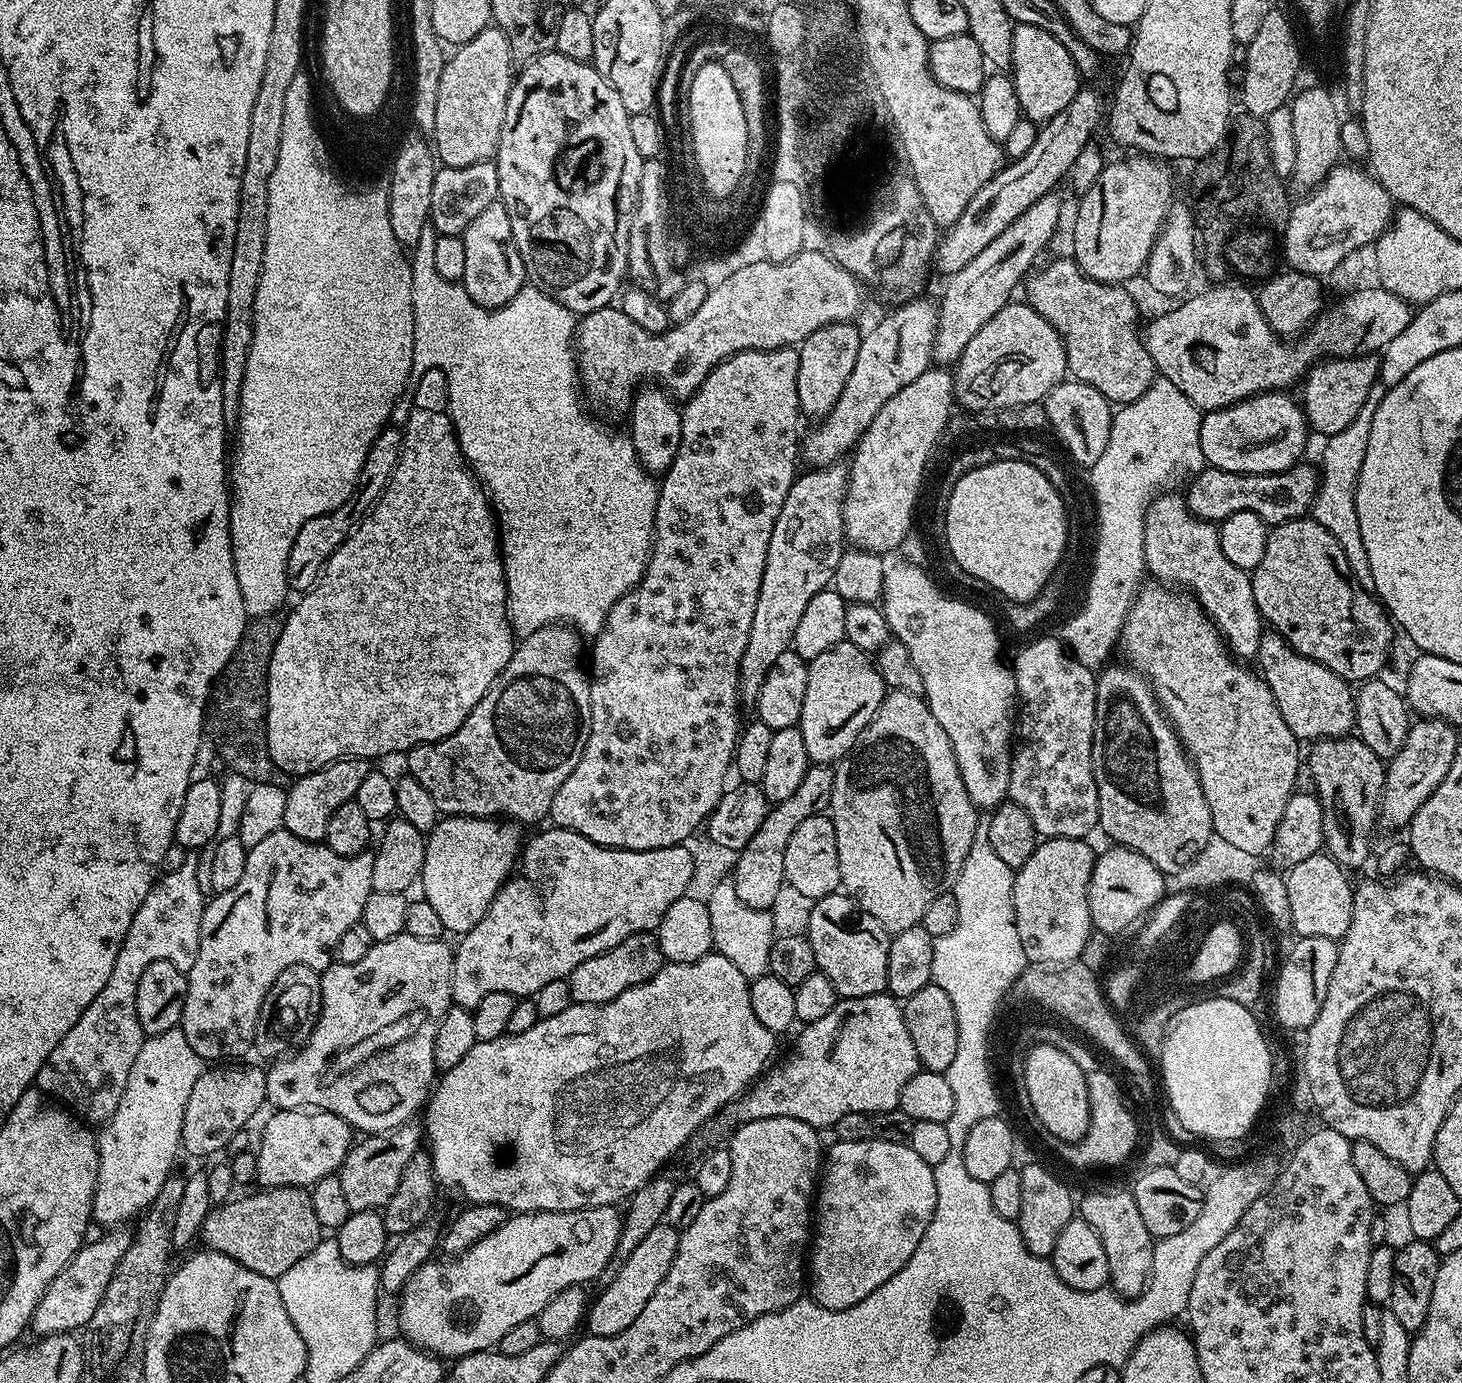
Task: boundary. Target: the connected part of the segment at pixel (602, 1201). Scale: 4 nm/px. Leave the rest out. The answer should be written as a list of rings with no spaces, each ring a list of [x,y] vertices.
[[[715,950],[708,953],[707,956],[698,958],[698,962],[682,962],[681,964],[665,963],[664,967],[658,970],[658,974],[654,974],[654,978],[650,978],[646,982],[642,982],[638,986],[634,986],[630,990],[626,990],[622,994],[618,994],[618,998],[614,998],[605,1004],[577,1004],[572,1003],[566,1010],[562,1010],[562,1014],[554,1014],[553,1016],[543,1017],[534,1026],[530,1026],[530,1030],[522,1030],[505,1034],[494,1038],[493,1040],[477,1040],[476,1045],[470,1050],[470,1054],[466,1054],[466,1058],[462,1058],[462,1062],[458,1062],[458,1066],[447,1069],[435,1081],[434,1087],[426,1101],[426,1107],[423,1109],[422,1132],[426,1137],[426,1148],[430,1153],[432,1162],[432,1175],[436,1177],[436,1183],[441,1189],[457,1188],[468,1204],[497,1204],[508,1209],[509,1213],[519,1214],[522,1212],[573,1212],[574,1210],[582,1210],[583,1208],[601,1208],[607,1204],[616,1206],[621,1202],[627,1201],[637,1192],[648,1180],[657,1175],[661,1171],[660,1168],[712,1115],[719,1113],[728,1107],[733,1100],[737,1099],[769,1067],[768,1059],[772,1056],[772,1051],[776,1048],[777,1033],[766,1030],[766,1026],[762,1026],[762,1022],[758,1022],[758,1017],[754,1015],[754,1006],[750,1006],[750,980],[743,976],[738,967],[730,962],[720,952]]]

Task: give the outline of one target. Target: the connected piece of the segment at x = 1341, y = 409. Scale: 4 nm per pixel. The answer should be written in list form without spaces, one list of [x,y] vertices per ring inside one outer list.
[[[1375,355],[1337,356],[1324,358],[1312,365],[1303,377],[1304,400],[1302,407],[1307,425],[1313,433],[1321,432],[1327,438],[1346,430],[1354,422],[1358,410],[1366,403],[1370,395],[1370,386],[1378,383],[1380,378],[1380,361]]]

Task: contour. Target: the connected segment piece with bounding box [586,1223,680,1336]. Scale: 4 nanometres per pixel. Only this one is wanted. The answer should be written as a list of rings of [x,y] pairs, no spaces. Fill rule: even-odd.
[[[659,1224],[646,1238],[642,1238],[642,1243],[626,1258],[626,1266],[618,1270],[618,1275],[614,1282],[603,1285],[599,1290],[600,1297],[591,1301],[590,1307],[586,1313],[586,1332],[590,1336],[613,1336],[622,1334],[634,1323],[634,1318],[642,1314],[646,1307],[646,1302],[658,1290],[662,1278],[666,1278],[670,1270],[670,1262],[674,1262],[674,1254],[678,1254],[678,1242],[680,1241],[680,1232],[670,1227],[669,1224]]]

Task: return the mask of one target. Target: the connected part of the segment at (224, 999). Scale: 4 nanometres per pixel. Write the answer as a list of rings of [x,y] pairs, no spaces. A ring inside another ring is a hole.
[[[279,828],[274,834],[269,834],[264,841],[258,842],[254,847],[250,848],[246,858],[246,871],[242,873],[238,886],[234,886],[234,890],[215,893],[204,905],[198,958],[194,958],[194,966],[186,974],[188,977],[188,993],[186,994],[186,1006],[182,1010],[179,1026],[186,1034],[186,1042],[190,1042],[194,1054],[198,1054],[201,1060],[205,1062],[228,1062],[233,1058],[243,1057],[240,1055],[247,1048],[251,1049],[253,1047],[256,1038],[256,1019],[262,1010],[262,1002],[266,998],[270,986],[274,986],[278,974],[282,974],[282,970],[286,970],[286,966],[294,966],[295,964],[310,966],[316,972],[321,973],[329,964],[333,963],[334,953],[342,934],[345,934],[350,927],[360,923],[362,906],[366,906],[366,898],[370,898],[373,891],[373,882],[374,855],[368,850],[353,856],[334,854],[334,850],[330,850],[327,844],[303,840],[294,834],[290,834],[285,828]]]

